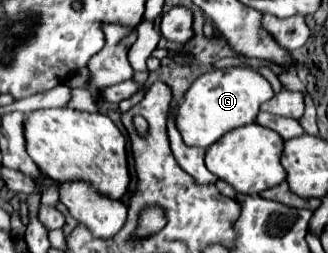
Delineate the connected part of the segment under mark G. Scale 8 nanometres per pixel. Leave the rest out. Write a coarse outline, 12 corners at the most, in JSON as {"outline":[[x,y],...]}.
{"outline":[[251,67],[197,77],[177,105],[189,147],[249,125],[273,87]]}

